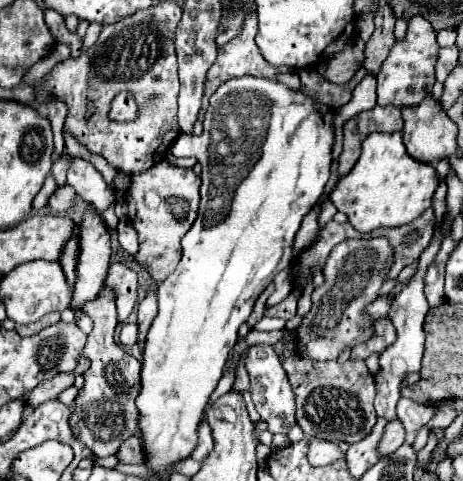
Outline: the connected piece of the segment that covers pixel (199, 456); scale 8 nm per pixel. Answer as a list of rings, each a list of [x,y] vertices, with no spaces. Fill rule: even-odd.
[[[202,420],[200,422],[200,432],[198,432],[198,436],[200,436],[200,440],[198,440],[198,444],[196,444],[196,448],[192,450],[192,458],[194,460],[198,460],[198,462],[202,462],[204,460],[204,456],[212,450],[212,434],[210,434],[210,426],[208,426],[208,422],[206,420]]]

